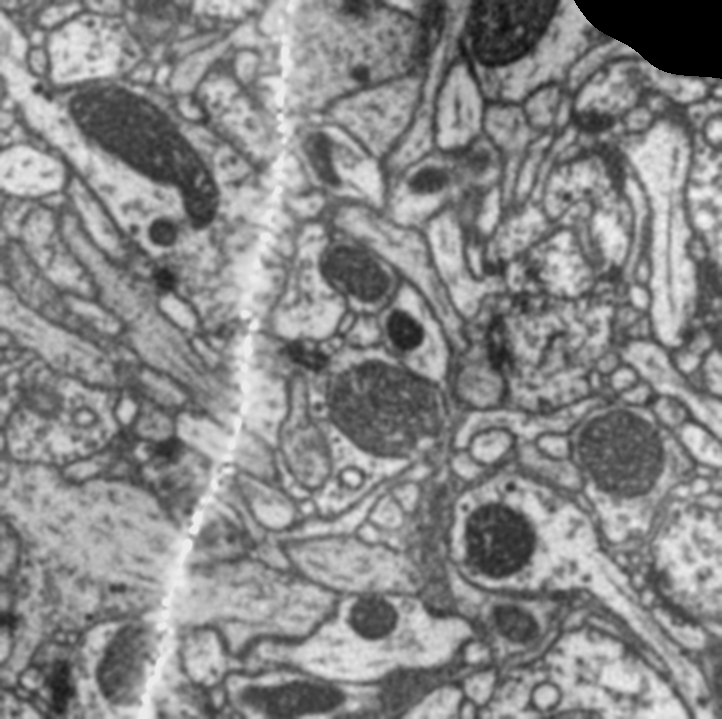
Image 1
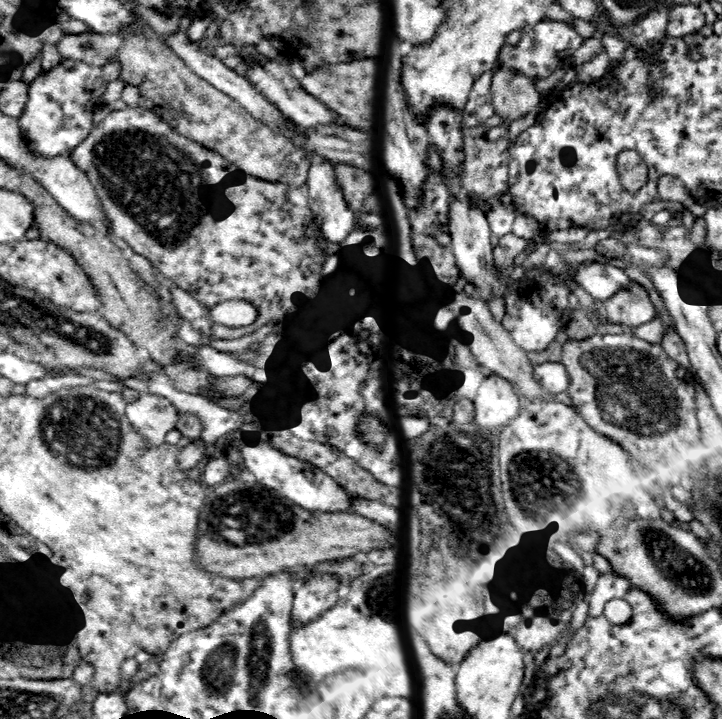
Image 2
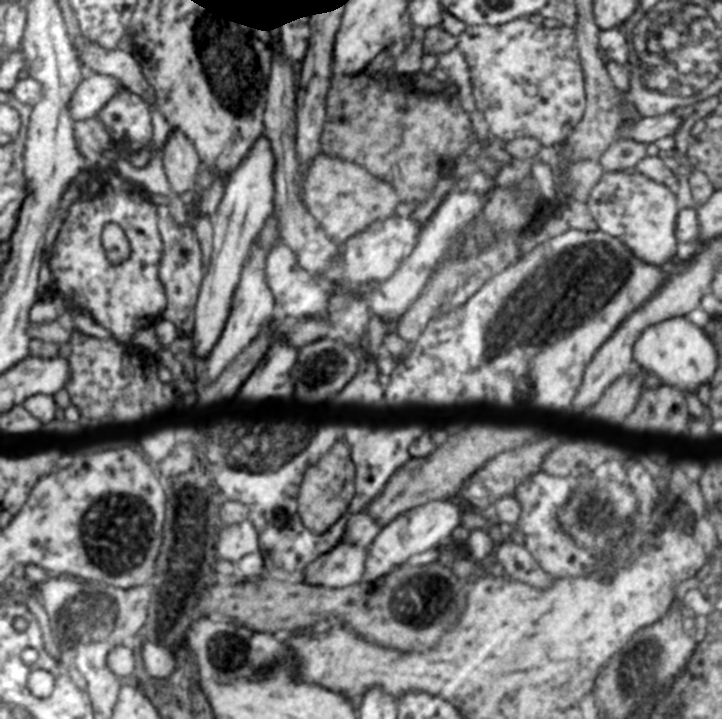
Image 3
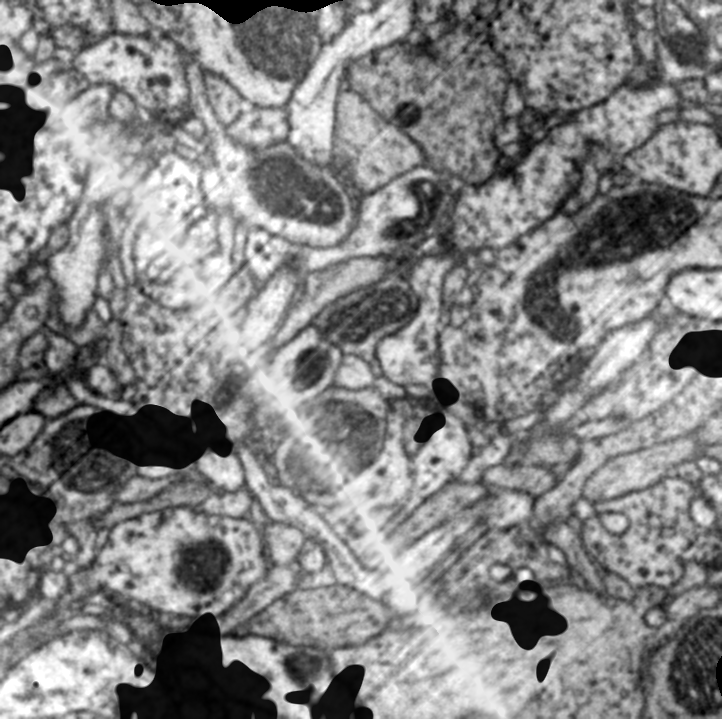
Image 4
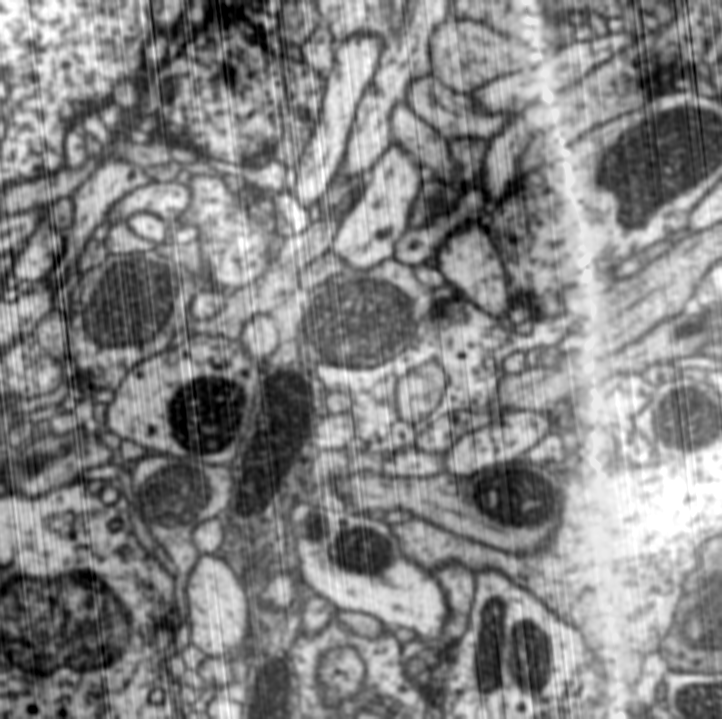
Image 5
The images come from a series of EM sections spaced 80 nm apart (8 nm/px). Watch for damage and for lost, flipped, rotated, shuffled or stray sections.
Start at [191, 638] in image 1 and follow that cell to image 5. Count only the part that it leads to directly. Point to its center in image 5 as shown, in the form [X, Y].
[458, 584]

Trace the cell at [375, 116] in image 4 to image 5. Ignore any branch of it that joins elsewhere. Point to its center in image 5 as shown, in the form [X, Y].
[465, 55]

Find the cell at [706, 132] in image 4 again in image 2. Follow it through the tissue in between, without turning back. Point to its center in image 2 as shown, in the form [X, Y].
[62, 103]

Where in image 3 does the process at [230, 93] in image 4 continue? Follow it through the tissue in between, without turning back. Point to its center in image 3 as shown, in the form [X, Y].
[180, 158]

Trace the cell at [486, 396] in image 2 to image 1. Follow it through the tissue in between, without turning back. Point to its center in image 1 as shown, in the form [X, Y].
[489, 447]

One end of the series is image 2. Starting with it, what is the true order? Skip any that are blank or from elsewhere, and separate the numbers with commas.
2, 5, 3, 1, 4

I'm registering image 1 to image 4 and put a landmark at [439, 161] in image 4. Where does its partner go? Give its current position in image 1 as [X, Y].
[324, 113]

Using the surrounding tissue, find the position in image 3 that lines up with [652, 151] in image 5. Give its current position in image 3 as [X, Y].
[545, 302]

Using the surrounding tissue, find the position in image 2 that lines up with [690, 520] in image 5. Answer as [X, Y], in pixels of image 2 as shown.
[65, 531]

